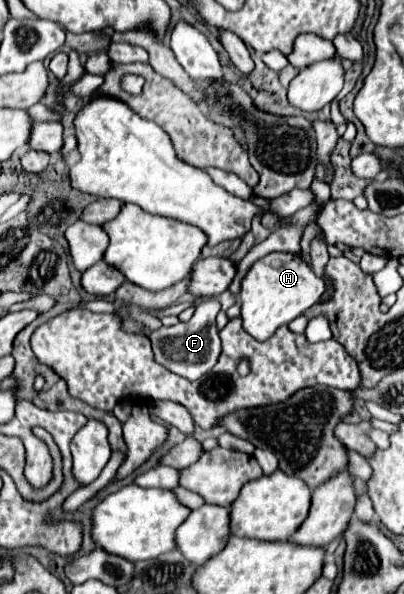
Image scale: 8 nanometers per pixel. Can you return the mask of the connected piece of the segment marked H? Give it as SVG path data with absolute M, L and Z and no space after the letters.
M272 252L252 264L248 274L242 280L240 304L242 304L242 320L244 330L256 340L270 338L276 328L292 322L300 314L304 314L310 306L314 306L324 292L324 282L316 278L310 264L302 258L286 252Z

